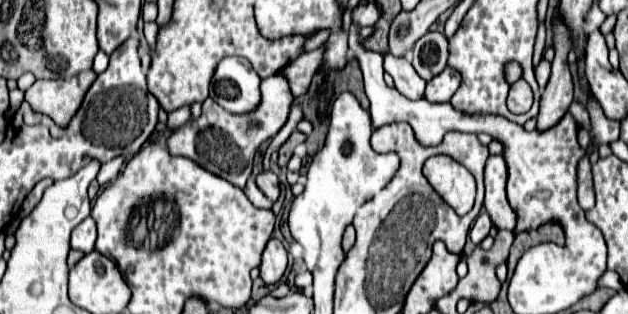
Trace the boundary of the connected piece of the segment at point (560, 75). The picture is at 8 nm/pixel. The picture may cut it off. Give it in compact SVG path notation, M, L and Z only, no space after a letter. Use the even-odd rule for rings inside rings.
M559 21L553 25L553 41L555 41L555 59L549 83L541 95L541 111L537 115L537 131L547 131L557 125L569 105L573 101L573 81L567 65L567 53L571 49L569 29Z

